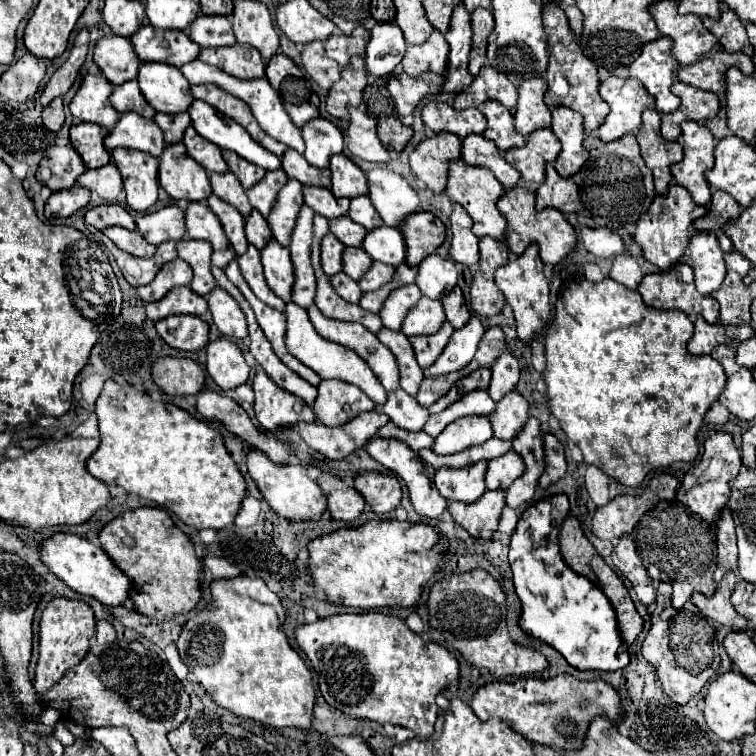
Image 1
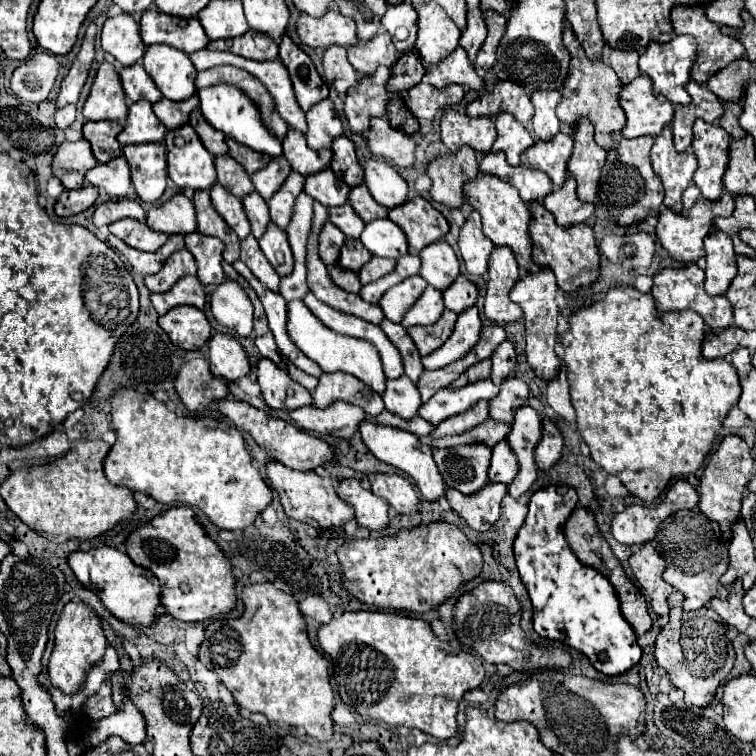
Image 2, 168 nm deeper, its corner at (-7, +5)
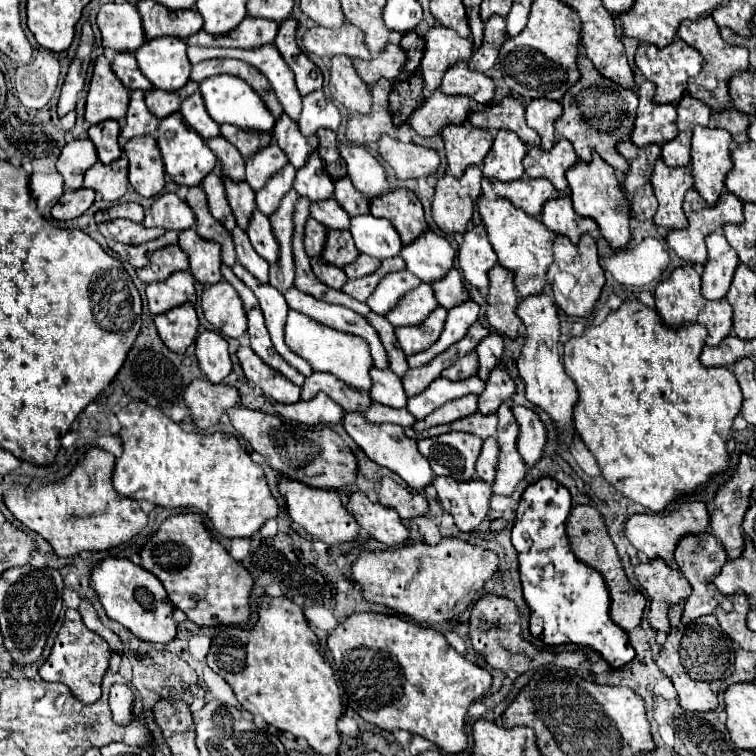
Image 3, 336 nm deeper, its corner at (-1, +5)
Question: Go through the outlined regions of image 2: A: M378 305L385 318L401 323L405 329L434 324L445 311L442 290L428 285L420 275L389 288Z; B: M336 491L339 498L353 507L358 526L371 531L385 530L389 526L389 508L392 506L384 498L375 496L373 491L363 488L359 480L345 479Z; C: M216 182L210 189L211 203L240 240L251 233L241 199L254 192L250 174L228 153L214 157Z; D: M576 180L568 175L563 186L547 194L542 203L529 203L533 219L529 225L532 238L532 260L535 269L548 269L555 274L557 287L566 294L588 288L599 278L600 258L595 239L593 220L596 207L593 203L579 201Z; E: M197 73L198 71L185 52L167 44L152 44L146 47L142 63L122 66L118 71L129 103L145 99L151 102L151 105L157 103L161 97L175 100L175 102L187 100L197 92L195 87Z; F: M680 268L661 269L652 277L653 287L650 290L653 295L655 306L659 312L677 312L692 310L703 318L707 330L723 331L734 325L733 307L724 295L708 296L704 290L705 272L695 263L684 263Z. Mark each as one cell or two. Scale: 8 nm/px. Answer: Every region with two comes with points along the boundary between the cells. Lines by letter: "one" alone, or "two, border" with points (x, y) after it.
A: two, border (427, 284), (404, 313), (400, 322)
B: one
C: two, border (216, 181), (228, 191), (240, 199)
D: two, border (542, 202), (544, 207), (555, 218), (555, 221), (563, 227), (588, 222)
E: two, border (142, 63), (142, 67), (154, 81), (163, 96)
F: one

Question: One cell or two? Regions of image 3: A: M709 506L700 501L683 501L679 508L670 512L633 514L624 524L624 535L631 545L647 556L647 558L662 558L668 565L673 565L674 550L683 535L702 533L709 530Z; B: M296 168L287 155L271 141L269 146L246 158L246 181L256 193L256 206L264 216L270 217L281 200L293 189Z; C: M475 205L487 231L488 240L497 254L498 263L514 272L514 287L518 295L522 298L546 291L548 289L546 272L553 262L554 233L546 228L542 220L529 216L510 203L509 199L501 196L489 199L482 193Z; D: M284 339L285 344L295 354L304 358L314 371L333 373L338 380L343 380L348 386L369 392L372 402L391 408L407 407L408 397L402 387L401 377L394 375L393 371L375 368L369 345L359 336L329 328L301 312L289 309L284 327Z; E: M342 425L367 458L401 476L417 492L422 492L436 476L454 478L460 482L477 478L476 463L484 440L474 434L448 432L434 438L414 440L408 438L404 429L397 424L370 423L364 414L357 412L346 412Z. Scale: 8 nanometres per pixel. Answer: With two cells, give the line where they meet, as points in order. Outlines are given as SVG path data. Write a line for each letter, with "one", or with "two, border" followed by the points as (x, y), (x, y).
A: one
B: two, border (288, 163), (272, 177), (256, 193)
C: one
D: two, border (373, 364), (369, 371), (372, 381), (369, 392)
E: two, border (418, 440), (416, 442), (417, 449), (428, 462), (435, 476)

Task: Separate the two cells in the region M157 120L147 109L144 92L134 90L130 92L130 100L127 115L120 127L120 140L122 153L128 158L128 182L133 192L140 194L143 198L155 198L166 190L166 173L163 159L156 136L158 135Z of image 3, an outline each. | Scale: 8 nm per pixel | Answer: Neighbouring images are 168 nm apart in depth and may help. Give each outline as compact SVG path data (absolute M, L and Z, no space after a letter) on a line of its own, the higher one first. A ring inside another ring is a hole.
M134 90L130 92L127 115L120 127L121 144L127 143L135 137L158 135L157 120L147 109L144 92Z
M135 137L122 144L122 153L128 158L128 182L133 192L143 198L155 198L166 190L166 173L156 137Z

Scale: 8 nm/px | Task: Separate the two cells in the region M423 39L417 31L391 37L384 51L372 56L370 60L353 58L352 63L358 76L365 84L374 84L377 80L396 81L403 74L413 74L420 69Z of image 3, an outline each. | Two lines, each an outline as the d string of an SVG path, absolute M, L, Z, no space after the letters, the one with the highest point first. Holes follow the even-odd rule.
M417 31L405 33L399 36L401 49L405 52L406 62L403 67L403 74L413 74L420 69L422 57L423 39Z
M391 37L384 46L384 51L372 56L370 60L352 59L358 76L367 85L374 84L380 79L394 82L402 78L405 62L406 55L401 49L399 37Z

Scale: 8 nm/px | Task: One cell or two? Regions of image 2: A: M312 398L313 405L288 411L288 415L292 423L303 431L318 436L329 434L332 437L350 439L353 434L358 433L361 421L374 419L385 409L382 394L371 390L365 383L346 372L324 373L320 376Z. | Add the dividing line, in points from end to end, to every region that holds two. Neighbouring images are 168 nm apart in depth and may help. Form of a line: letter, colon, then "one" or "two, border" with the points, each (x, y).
A: two, border (313, 405), (321, 408), (340, 399), (357, 406), (368, 418)

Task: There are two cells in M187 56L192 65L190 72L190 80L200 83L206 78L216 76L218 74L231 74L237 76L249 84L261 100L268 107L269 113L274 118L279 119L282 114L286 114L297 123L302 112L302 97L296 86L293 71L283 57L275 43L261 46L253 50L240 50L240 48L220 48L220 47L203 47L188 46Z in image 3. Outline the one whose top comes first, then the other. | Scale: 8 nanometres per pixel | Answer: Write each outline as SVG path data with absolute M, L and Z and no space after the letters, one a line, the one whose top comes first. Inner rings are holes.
M275 43L267 44L265 46L261 46L260 48L255 48L253 50L240 50L240 48L220 48L220 47L203 47L203 46L188 46L187 48L187 56L191 62L191 65L199 64L199 62L203 62L204 60L210 59L237 59L242 60L243 62L247 62L247 64L251 64L254 66L267 78L269 85L275 92L279 102L281 103L281 107L286 115L293 120L293 122L297 123L299 121L301 112L302 112L302 97L301 93L296 86L296 82L294 79L293 71L283 57L277 47L275 47Z
M228 58L204 60L199 64L192 65L190 80L200 83L206 78L218 74L231 74L231 76L237 76L237 78L247 82L250 88L253 88L259 94L261 100L265 103L265 107L268 107L269 113L274 118L279 119L284 114L281 103L273 92L271 85L269 85L267 78L257 68L242 60Z

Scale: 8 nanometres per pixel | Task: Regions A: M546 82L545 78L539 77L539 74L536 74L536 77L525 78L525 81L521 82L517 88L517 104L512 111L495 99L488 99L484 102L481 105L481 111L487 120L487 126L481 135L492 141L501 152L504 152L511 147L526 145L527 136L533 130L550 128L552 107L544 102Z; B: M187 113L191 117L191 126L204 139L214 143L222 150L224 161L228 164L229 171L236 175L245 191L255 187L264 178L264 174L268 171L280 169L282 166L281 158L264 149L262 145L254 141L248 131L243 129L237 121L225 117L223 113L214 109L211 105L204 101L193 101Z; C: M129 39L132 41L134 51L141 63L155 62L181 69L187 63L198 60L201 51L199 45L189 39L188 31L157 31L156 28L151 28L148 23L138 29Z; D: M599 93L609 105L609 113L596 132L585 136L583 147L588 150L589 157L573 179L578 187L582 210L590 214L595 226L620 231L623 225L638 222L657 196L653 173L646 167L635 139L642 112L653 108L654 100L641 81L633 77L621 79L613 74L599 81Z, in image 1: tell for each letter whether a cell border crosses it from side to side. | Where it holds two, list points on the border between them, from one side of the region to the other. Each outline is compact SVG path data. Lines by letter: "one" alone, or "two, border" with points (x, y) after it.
A: two, border (512, 111), (514, 127), (526, 136)
B: two, border (222, 150), (232, 150), (266, 172)
C: one
D: two, border (595, 132), (605, 142), (614, 140), (624, 133), (634, 134)

